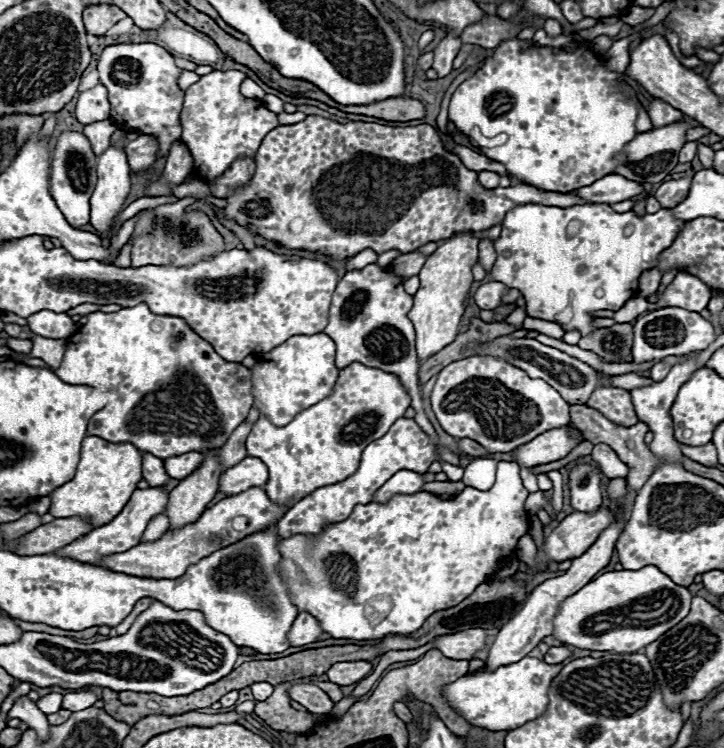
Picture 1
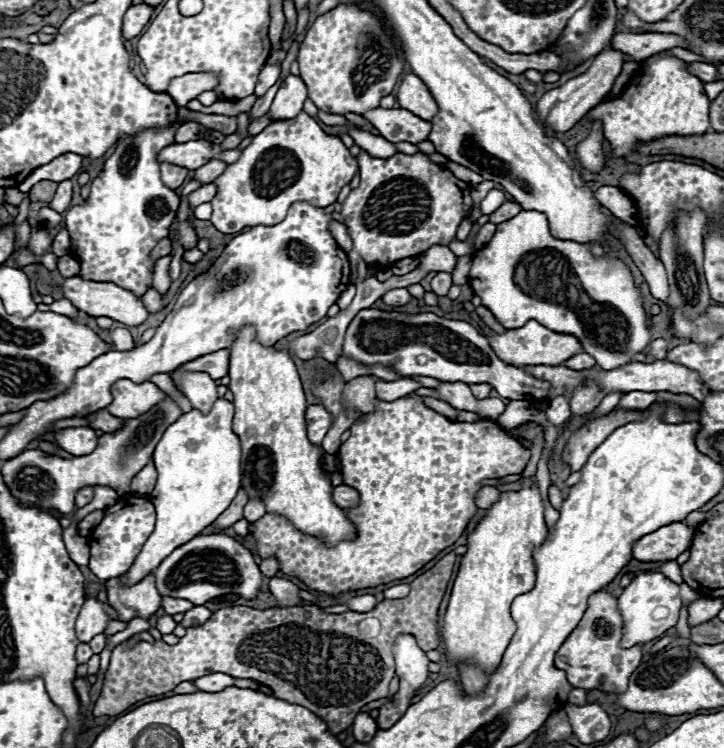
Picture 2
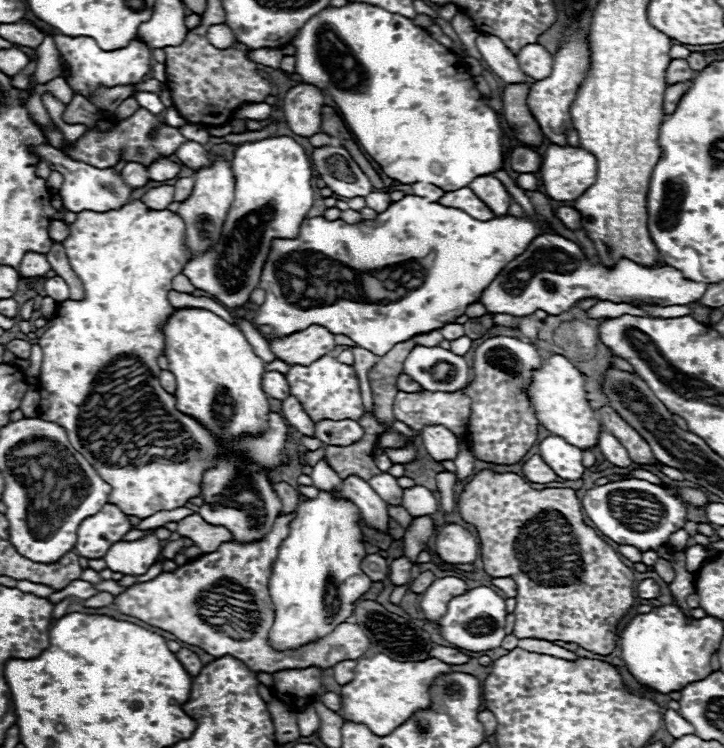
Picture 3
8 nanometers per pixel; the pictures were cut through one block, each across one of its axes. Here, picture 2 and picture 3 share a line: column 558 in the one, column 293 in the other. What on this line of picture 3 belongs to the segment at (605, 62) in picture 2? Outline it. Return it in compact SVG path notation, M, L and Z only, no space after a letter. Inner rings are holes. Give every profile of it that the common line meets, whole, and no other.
M300 82L284 96L284 116L290 130L298 136L312 136L320 132L320 112L324 106L324 94L312 84Z

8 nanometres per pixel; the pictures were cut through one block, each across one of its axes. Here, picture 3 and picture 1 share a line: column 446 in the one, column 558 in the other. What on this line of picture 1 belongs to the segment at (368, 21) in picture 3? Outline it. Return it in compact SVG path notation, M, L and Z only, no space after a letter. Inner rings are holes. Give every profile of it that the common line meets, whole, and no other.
M514 38L502 42L478 72L456 88L448 104L448 118L466 136L470 136L474 126L478 126L484 136L506 134L506 144L480 150L490 160L504 164L518 180L548 192L572 192L614 172L618 166L616 154L624 148L624 142L630 142L638 134L634 128L638 110L636 104L622 94L622 86L624 74L606 70L600 56L586 44L570 52Z

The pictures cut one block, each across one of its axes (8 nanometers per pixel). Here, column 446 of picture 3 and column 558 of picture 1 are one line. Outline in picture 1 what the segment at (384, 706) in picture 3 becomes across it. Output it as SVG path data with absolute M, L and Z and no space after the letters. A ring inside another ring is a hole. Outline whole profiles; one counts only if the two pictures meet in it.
M522 658L520 662L500 666L494 672L482 668L474 674L464 674L456 682L442 686L442 694L450 708L454 708L468 724L480 726L492 732L514 730L544 714L548 706L548 688L552 678L564 664L546 664L538 658Z

